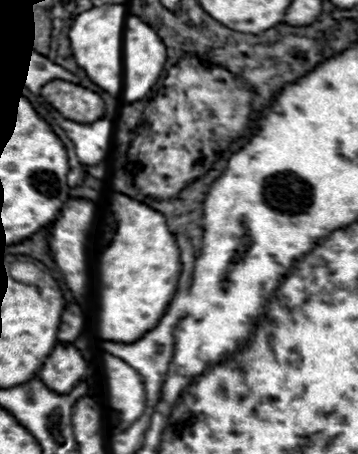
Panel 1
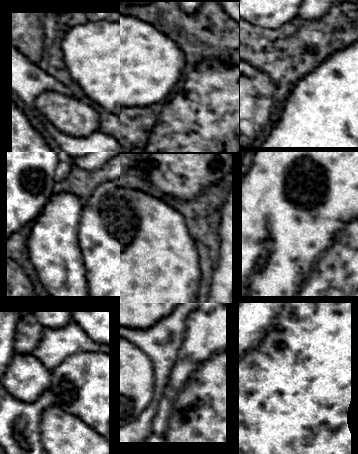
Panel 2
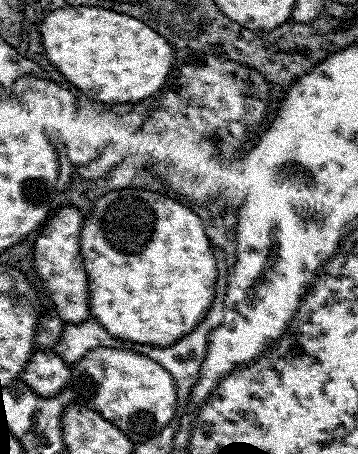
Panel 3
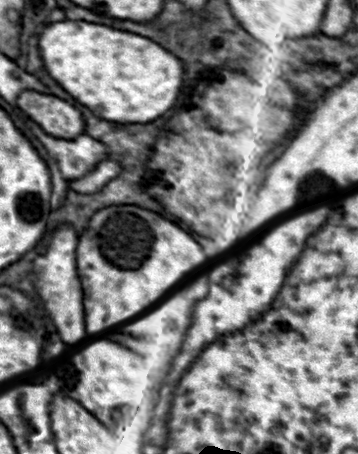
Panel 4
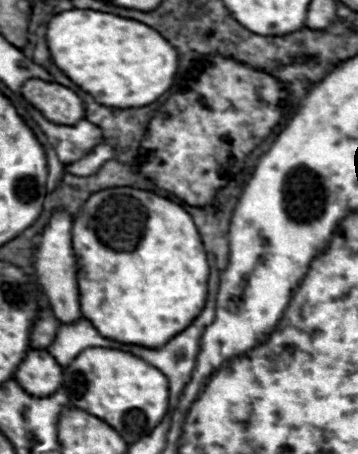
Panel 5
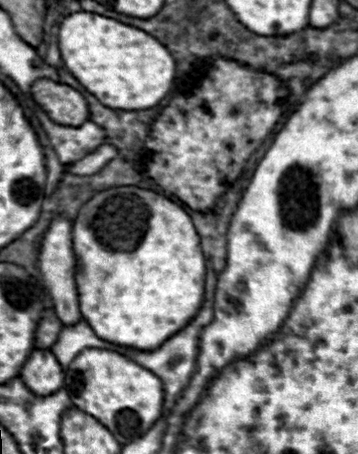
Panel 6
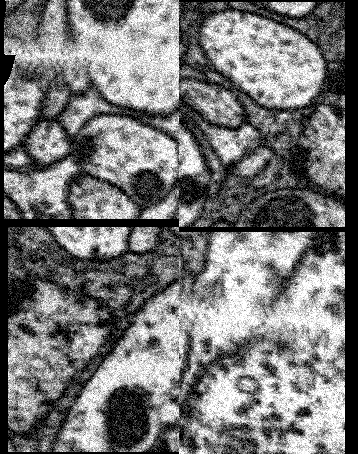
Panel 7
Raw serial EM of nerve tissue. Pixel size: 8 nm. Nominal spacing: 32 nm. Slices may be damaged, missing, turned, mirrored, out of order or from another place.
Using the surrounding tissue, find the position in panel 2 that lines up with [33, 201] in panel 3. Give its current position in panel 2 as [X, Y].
[31, 191]

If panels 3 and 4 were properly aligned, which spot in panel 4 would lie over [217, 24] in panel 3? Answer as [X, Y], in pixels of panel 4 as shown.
[236, 38]

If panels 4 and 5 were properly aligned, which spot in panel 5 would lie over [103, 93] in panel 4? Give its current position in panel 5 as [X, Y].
[106, 79]

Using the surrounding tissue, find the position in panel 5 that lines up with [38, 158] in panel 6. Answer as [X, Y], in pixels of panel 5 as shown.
[38, 157]

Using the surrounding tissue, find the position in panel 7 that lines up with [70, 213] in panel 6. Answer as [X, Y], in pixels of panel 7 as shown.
[231, 214]

